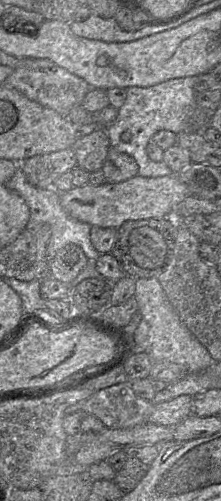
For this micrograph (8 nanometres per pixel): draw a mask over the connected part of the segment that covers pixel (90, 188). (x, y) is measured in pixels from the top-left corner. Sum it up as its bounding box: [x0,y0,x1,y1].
[61,174,189,228]

